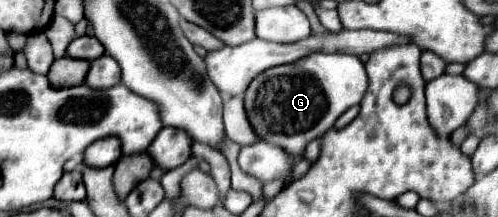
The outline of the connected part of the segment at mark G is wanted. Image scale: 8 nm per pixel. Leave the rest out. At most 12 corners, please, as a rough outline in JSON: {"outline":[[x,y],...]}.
{"outline":[[313,53],[259,73],[245,111],[259,141],[303,157],[359,105],[359,57]]}

